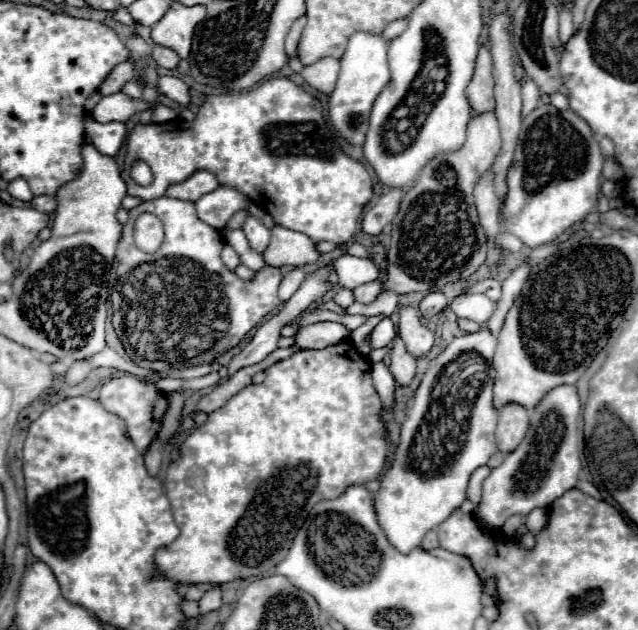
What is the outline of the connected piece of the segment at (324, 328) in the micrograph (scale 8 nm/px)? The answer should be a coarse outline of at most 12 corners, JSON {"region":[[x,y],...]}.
{"region":[[335,321],[299,327],[297,349],[323,349],[349,337]]}

